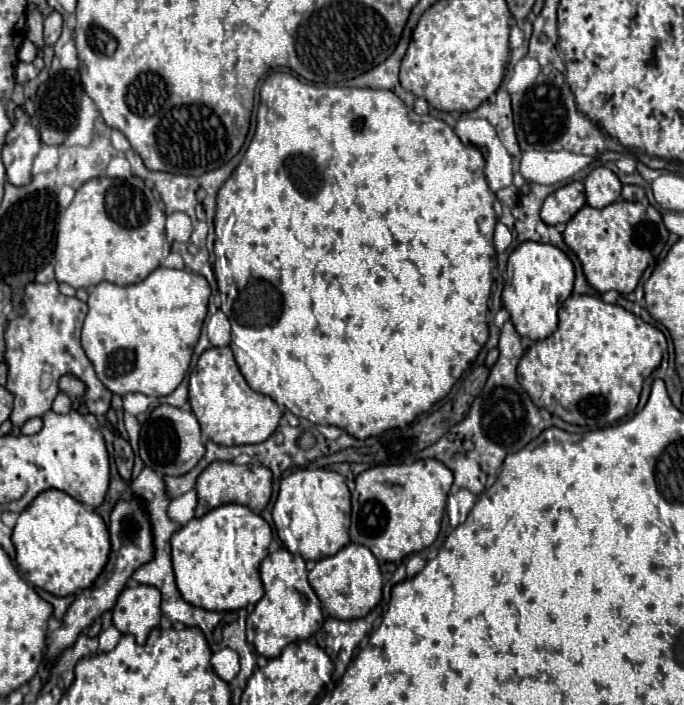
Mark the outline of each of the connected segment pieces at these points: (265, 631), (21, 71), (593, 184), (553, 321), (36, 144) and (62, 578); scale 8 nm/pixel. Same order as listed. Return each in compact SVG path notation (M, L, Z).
M288 549L270 553L260 565L260 575L264 583L264 597L247 618L246 638L258 655L272 659L278 657L286 645L312 637L322 627L324 615L322 605L306 579L308 571L300 555L294 555Z
M36 57L36 59L30 61L30 63L20 63L20 65L16 67L16 83L20 83L20 85L28 83L30 79L34 79L34 77L42 71L42 67L44 67L44 63L42 63L40 57Z
M596 167L584 181L586 185L586 201L590 207L604 209L606 205L614 203L620 197L622 183L616 173L608 167Z
M526 241L518 245L508 259L506 285L502 291L502 305L510 313L510 321L514 323L518 335L540 341L554 333L558 325L558 309L570 297L572 285L572 261L558 247L536 241Z
M22 109L16 111L16 123L6 137L2 161L8 181L16 187L24 187L32 179L32 161L40 151L40 133L34 129L32 119Z
M58 489L42 491L12 529L16 563L22 579L54 595L72 595L94 583L110 553L110 535L98 513Z

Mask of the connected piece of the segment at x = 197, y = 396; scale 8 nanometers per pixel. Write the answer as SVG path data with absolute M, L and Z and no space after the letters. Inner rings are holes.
M210 347L200 355L196 369L190 373L188 391L202 433L218 445L262 443L276 431L282 417L282 409L276 401L248 387L230 347Z

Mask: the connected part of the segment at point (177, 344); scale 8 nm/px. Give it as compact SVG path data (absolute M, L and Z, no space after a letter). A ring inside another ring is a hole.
M158 267L144 281L134 285L114 285L114 283L98 283L88 293L88 315L82 327L82 349L86 357L92 361L98 379L116 395L126 393L142 393L150 397L170 395L184 379L194 347L198 343L202 323L208 311L210 285L208 281L186 269L168 269Z

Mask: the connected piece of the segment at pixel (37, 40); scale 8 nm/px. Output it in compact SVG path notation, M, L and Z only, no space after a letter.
M32 9L28 13L28 19L26 19L26 25L28 25L28 33L26 33L26 39L30 39L36 47L42 47L44 41L42 41L42 13L38 9Z

